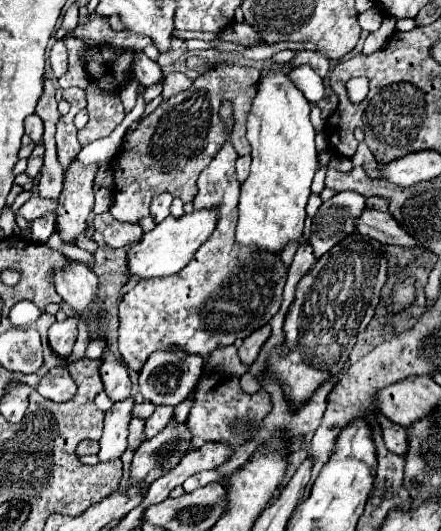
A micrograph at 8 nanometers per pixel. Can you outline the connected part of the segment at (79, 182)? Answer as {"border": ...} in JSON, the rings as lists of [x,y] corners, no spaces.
{"border":[[[79,161],[65,171],[63,191],[57,207],[57,231],[65,243],[75,245],[79,235],[87,233],[89,213],[93,213],[93,179],[95,165],[83,167]]]}

